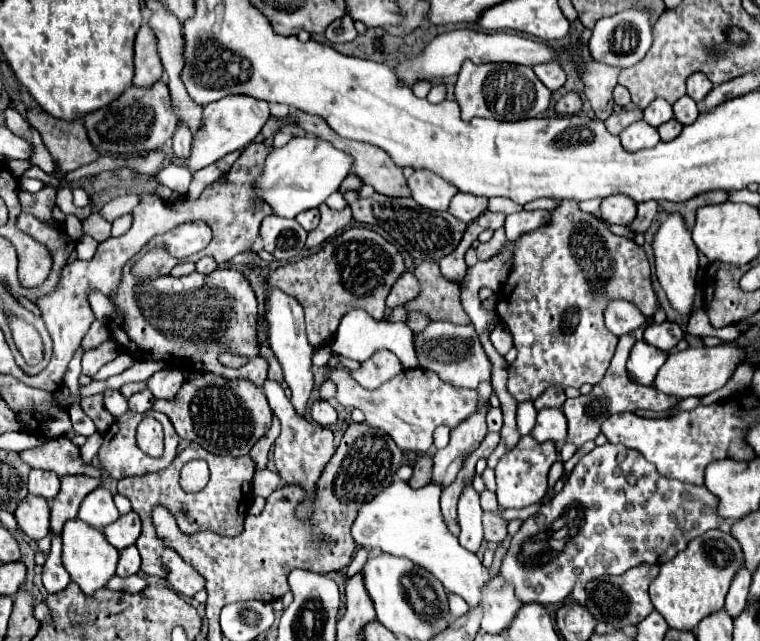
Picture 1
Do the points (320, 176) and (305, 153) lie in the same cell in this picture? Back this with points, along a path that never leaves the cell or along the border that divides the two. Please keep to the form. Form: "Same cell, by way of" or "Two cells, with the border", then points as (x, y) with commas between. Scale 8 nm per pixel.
Same cell, by way of (309, 170)

